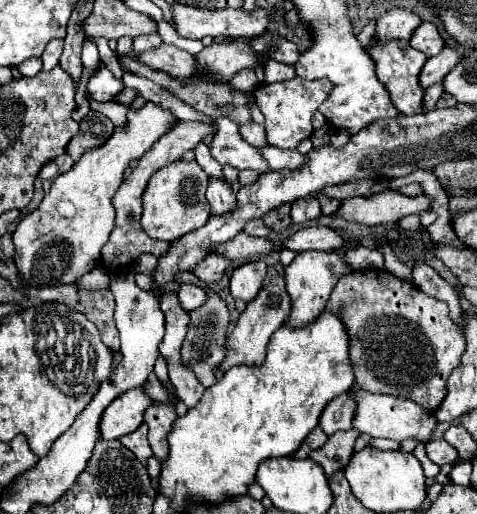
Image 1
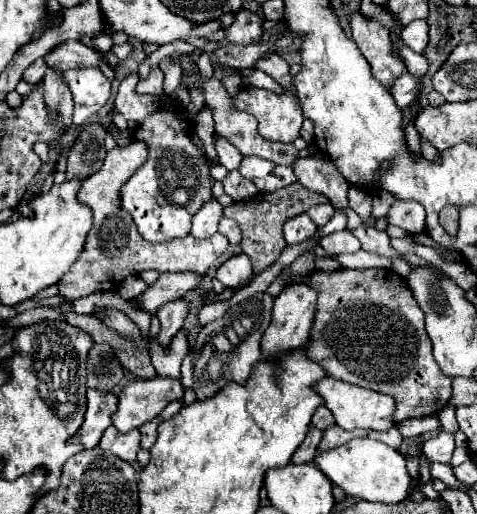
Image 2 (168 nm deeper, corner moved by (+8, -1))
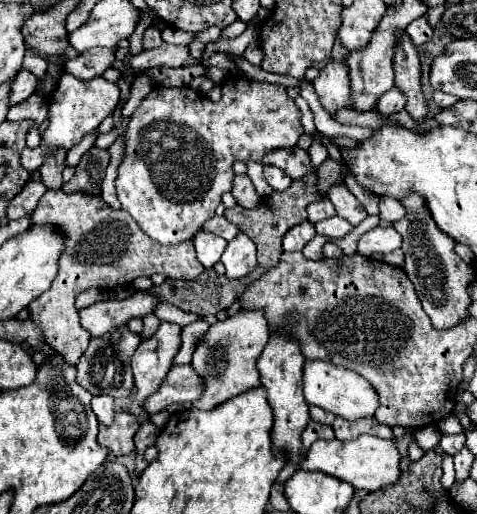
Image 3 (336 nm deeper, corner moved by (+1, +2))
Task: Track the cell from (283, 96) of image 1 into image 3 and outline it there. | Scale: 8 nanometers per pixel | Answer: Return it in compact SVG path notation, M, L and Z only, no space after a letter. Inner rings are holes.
M231 75L221 85L219 103L209 103L205 95L191 87L153 85L125 127L125 157L119 163L115 179L117 199L121 201L121 207L137 221L141 231L161 245L191 241L197 229L215 215L221 195L231 191L235 161L261 161L271 149L295 147L301 135L301 111L295 101L287 97L285 87L281 85Z

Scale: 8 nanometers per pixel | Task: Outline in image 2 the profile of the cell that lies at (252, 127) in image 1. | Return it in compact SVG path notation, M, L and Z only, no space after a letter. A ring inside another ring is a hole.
M182 54L180 56L180 68L182 68L182 74L184 74L182 80L184 80L184 84L188 84L188 88L202 88L204 102L212 110L212 116L214 116L216 134L220 134L228 142L232 142L240 150L240 154L244 154L244 156L260 156L260 158L266 158L266 160L270 160L274 164L284 164L284 166L290 166L300 156L300 152L292 144L264 140L260 136L258 128L256 128L256 120L246 112L236 112L236 108L232 108L232 100L230 100L230 94L226 92L224 84L218 78L202 78L202 74L200 74L196 62L192 62L190 54Z

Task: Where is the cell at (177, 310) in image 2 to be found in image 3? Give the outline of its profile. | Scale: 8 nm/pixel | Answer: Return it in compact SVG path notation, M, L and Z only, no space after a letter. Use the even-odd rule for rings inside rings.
M163 321L161 327L159 327L159 331L153 337L141 341L141 345L137 347L135 355L131 357L131 367L133 367L133 375L135 375L137 393L135 393L135 397L133 397L131 405L129 405L129 411L131 411L131 415L137 417L139 425L143 425L149 419L149 413L143 409L143 405L145 405L147 397L153 395L159 389L159 385L163 383L163 379L167 377L167 373L169 373L169 369L173 365L173 355L179 351L179 341L181 341L179 325Z

